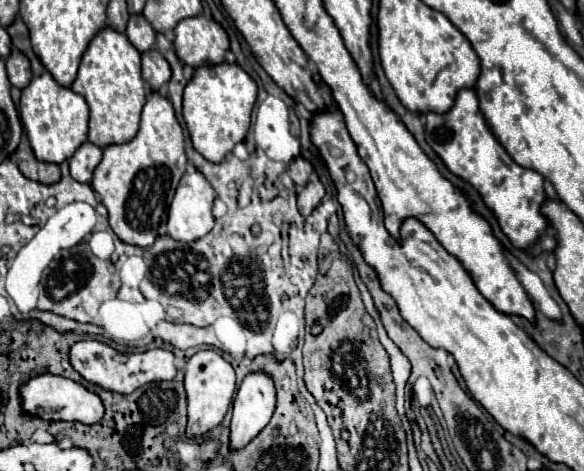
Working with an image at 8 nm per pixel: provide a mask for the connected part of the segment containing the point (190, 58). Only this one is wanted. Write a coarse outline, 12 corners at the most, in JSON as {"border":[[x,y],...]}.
{"border":[[215,20],[177,24],[173,46],[191,68],[225,62],[229,38]]}

